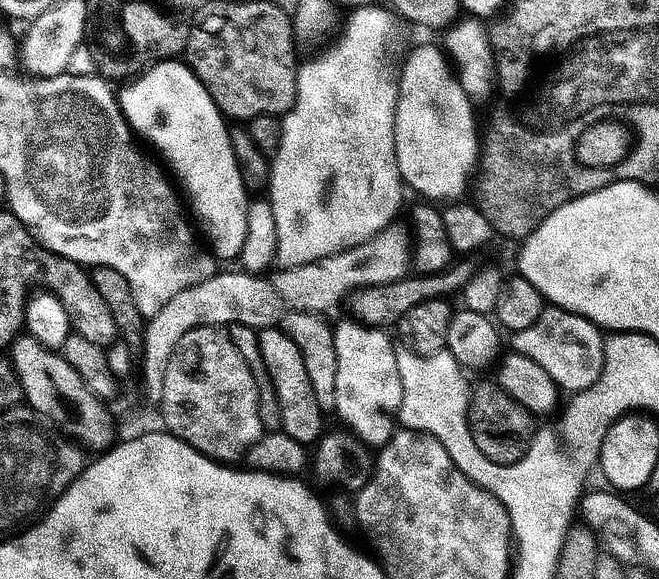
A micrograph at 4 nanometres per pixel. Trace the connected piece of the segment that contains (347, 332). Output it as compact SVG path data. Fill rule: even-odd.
M347 318L335 325L334 346L338 350L338 398L335 415L345 429L369 449L379 450L392 441L398 431L398 417L403 400L402 377L399 373L398 348L392 345L389 333L355 319Z

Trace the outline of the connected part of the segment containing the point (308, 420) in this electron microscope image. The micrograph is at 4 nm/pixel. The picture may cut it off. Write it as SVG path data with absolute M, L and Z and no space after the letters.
M280 326L263 329L260 332L260 345L262 359L266 361L266 370L270 370L270 382L274 382L274 390L278 394L278 407L282 409L283 432L293 439L296 446L318 445L326 432L324 427L326 413L322 410L322 406L318 406L318 398L314 394L313 384L310 383L310 373L306 370L302 350L294 346L292 339Z

